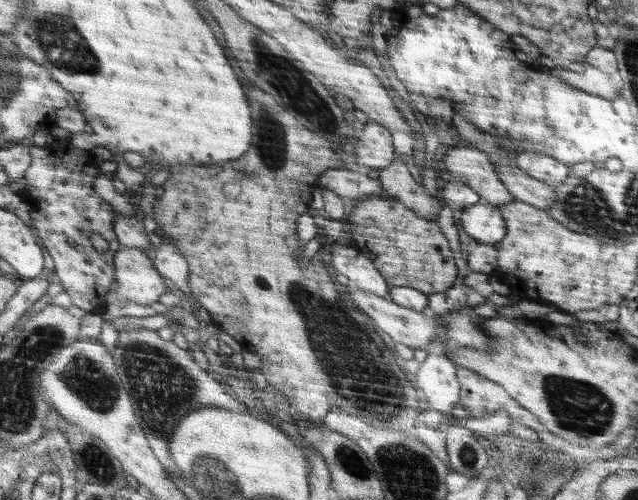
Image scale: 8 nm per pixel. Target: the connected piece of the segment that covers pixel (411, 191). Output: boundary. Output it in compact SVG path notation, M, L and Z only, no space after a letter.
M395 151L395 160L391 165L380 171L378 180L381 182L382 191L379 196L393 197L408 207L417 216L435 221L433 210L441 208L443 204L439 199L430 195L423 184L419 184L409 172L407 162Z

